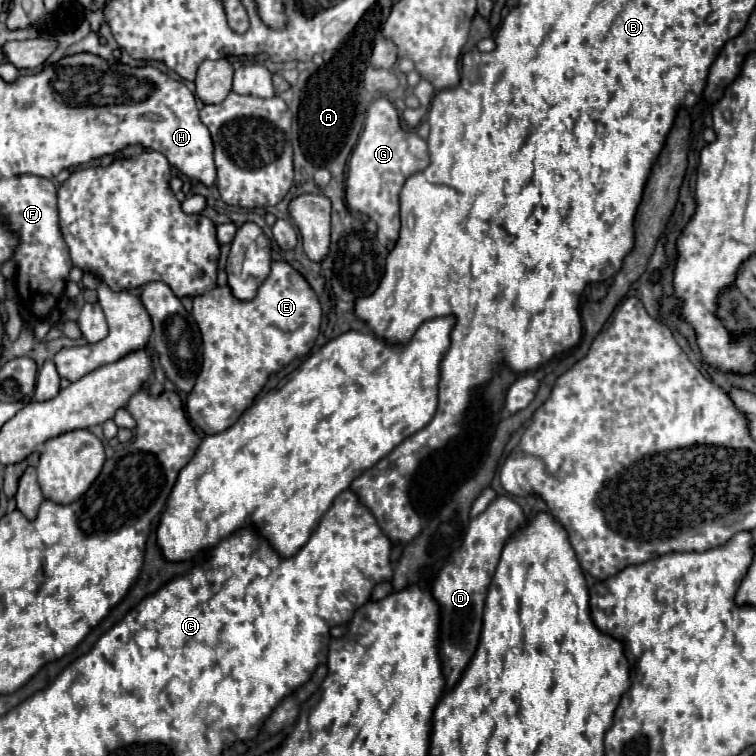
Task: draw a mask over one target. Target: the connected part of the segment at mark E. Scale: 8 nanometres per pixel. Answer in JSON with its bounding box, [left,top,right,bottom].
[186,262,322,434]

